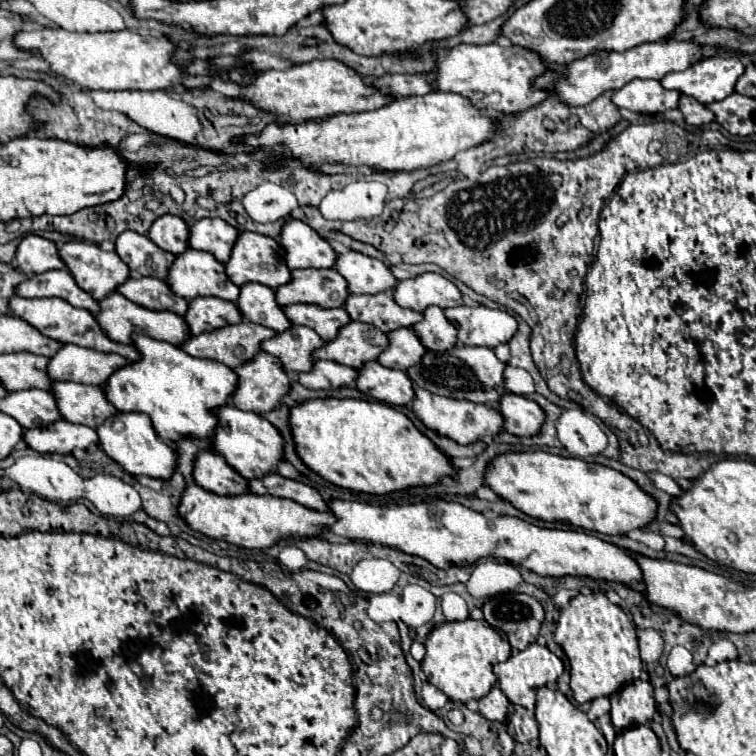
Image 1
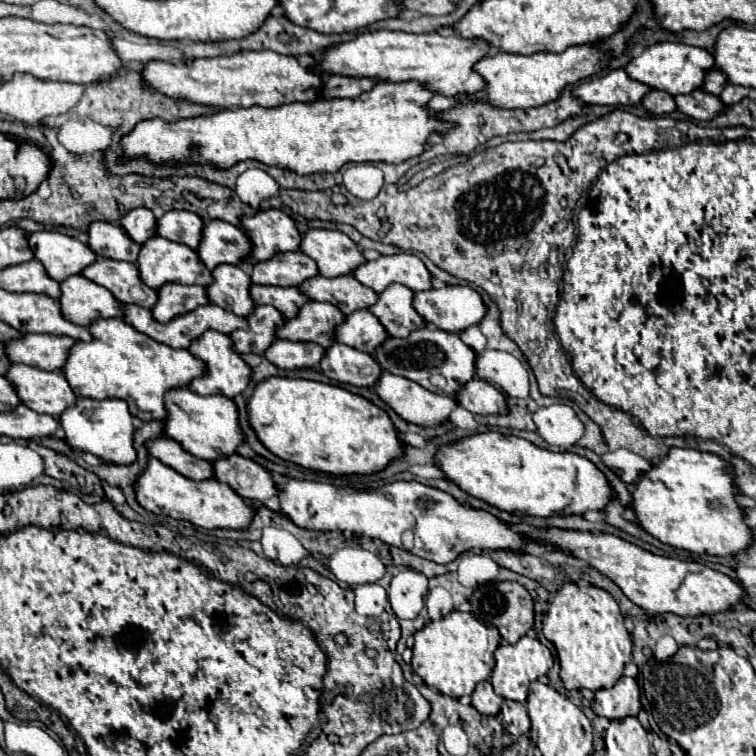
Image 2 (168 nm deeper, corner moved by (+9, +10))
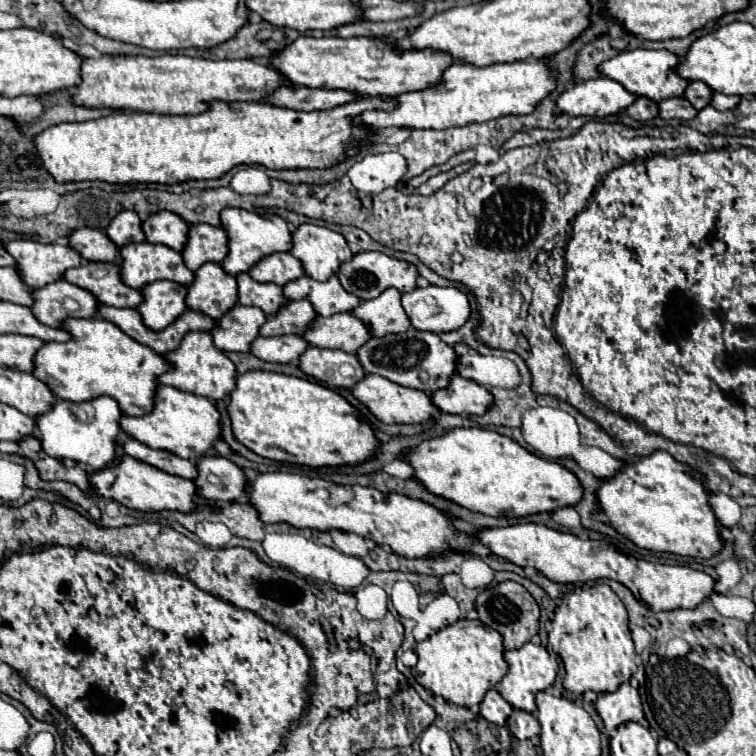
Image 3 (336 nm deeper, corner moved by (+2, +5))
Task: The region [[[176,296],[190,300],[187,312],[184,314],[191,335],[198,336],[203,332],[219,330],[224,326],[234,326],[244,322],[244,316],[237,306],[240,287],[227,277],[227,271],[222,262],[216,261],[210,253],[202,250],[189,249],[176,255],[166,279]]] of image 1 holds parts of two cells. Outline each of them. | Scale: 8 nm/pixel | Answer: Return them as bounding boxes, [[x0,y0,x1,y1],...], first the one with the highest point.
[[166,249,240,303],[184,296,244,336]]

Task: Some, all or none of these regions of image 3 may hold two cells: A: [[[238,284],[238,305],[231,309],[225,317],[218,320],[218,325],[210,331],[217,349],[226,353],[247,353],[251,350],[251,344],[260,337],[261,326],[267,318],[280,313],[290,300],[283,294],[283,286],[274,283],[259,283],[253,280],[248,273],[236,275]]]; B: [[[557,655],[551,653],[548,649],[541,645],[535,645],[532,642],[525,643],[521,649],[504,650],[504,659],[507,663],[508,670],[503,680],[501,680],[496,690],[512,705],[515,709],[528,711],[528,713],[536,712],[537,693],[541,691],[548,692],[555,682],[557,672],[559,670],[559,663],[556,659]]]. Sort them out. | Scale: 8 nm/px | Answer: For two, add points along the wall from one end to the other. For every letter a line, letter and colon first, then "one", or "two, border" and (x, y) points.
A: two, border (238, 304), (257, 306), (268, 317)
B: one

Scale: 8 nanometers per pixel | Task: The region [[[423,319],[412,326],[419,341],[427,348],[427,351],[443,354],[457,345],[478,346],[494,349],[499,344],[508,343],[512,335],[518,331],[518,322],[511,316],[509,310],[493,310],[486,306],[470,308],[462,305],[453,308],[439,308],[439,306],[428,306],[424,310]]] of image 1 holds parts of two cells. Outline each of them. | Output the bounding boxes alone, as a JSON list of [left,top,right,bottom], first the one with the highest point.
[[444,305,518,349],[412,306,459,354]]

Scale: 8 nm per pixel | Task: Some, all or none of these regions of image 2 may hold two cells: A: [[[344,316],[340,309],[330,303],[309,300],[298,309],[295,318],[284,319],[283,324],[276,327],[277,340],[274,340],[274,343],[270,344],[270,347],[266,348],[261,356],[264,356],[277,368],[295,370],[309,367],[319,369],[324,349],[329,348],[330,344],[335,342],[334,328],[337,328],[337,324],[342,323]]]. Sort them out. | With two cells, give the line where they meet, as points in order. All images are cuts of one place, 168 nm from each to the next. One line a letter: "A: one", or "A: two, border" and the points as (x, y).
A: two, border (277, 339), (310, 341), (318, 343), (324, 348)

